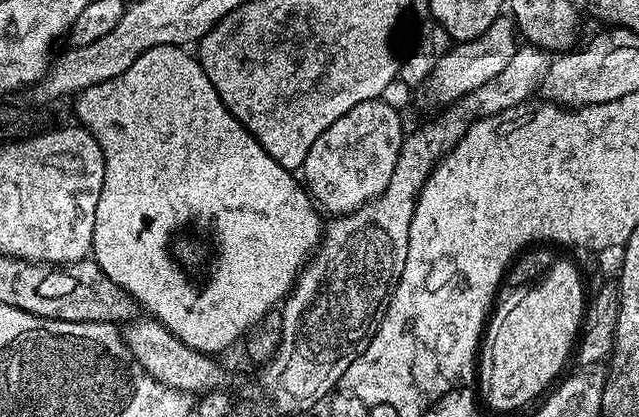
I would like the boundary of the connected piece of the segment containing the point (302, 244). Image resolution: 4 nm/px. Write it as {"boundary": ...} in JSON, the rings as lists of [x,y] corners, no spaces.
{"boundary":[[[181,45],[152,47],[150,51],[143,52],[130,67],[123,69],[119,77],[111,77],[111,81],[103,81],[80,92],[75,99],[76,122],[93,134],[105,158],[103,189],[99,193],[99,205],[95,205],[92,259],[99,265],[99,269],[103,269],[103,273],[107,273],[107,277],[111,277],[111,281],[115,281],[115,285],[133,297],[138,308],[145,310],[146,307],[149,310],[146,312],[152,318],[186,346],[213,357],[218,354],[216,351],[225,351],[232,343],[240,344],[261,322],[261,318],[274,310],[293,290],[298,275],[321,243],[323,215],[315,206],[309,191],[299,182],[298,176],[283,169],[275,157],[265,152],[257,138],[223,105],[207,73],[203,73],[200,62],[185,51],[188,50]]]}

